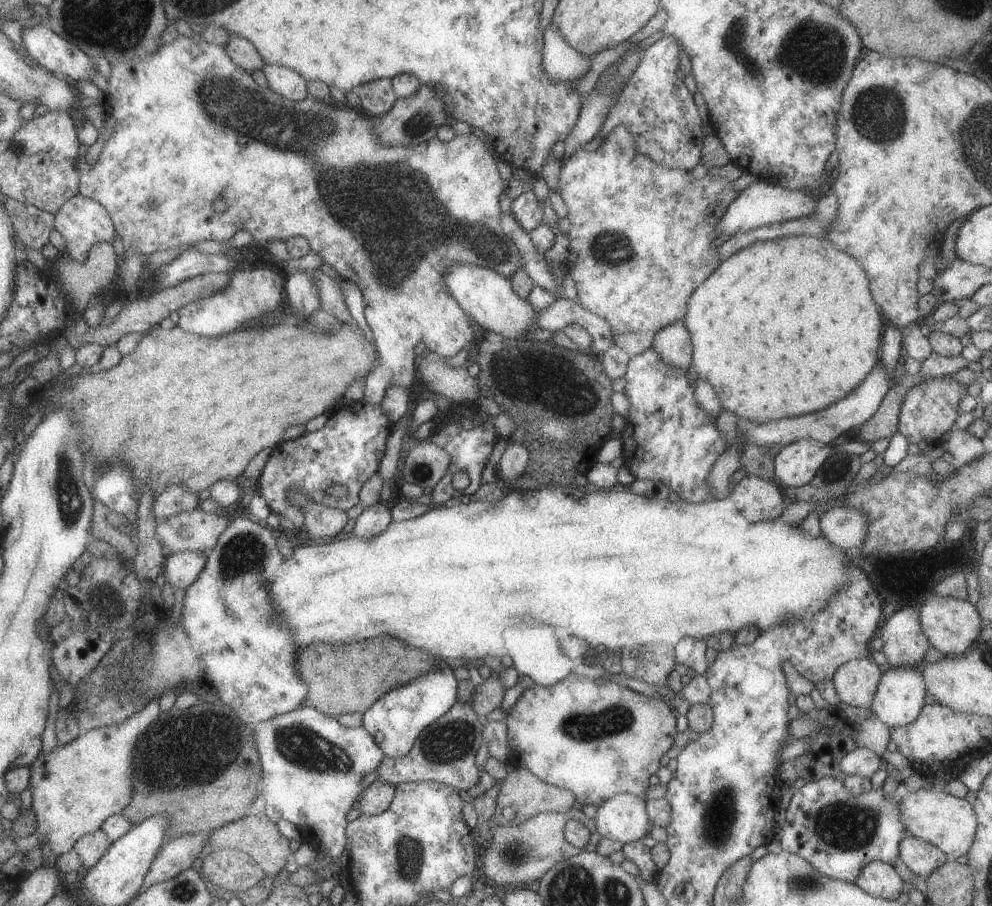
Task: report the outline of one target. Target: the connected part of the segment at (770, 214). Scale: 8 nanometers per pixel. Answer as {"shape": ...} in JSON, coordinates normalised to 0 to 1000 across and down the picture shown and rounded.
{"shape":[[[765,199],[759,201],[749,210],[744,212],[744,215],[731,230],[731,234],[727,242],[722,247],[722,258],[725,262],[727,258],[739,260],[743,257],[750,257],[754,254],[762,253],[764,249],[776,248],[777,246],[793,245],[795,242],[802,242],[815,237],[822,230],[822,221],[818,216],[811,216],[811,211],[794,211],[787,208],[785,204],[777,203]]]}

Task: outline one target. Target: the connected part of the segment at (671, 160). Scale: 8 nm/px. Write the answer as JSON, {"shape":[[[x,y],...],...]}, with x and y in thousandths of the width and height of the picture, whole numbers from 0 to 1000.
{"shape":[[[667,39],[664,44],[654,50],[646,60],[643,72],[631,88],[631,94],[623,104],[620,115],[616,117],[607,135],[608,145],[604,146],[608,152],[622,138],[630,138],[637,148],[641,159],[641,168],[652,171],[658,179],[677,187],[686,187],[692,191],[706,179],[706,166],[709,157],[707,147],[707,132],[703,119],[699,114],[698,105],[695,104],[689,89],[682,86],[684,73],[685,49],[676,39]]]}

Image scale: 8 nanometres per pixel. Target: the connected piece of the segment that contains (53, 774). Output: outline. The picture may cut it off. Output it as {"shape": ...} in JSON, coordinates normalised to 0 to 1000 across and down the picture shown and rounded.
{"shape":[[[154,769],[144,784],[122,799],[85,807],[68,821],[56,821],[48,830],[41,829],[27,845],[30,852],[29,894],[36,907],[33,921],[39,925],[39,936],[43,932],[50,934],[52,947],[70,940],[80,925],[100,915],[110,900],[121,897],[132,883],[132,828],[138,812],[160,788],[158,773]]]}

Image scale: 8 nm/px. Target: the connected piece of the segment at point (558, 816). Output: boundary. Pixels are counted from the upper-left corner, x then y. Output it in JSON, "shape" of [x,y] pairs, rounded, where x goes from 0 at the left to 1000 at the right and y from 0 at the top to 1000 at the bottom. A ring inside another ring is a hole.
{"shape":[[[580,890],[571,897],[543,897],[519,912],[505,912],[499,907],[495,907],[495,911],[495,929],[491,932],[485,947],[488,966],[495,978],[512,976],[520,980],[531,974],[543,971],[560,951],[574,947],[587,938],[600,939],[601,932],[607,925],[602,918],[599,905],[591,902],[586,892]],[[576,904],[584,906],[595,918],[595,925],[587,937],[579,935],[569,926],[570,908]]]}

